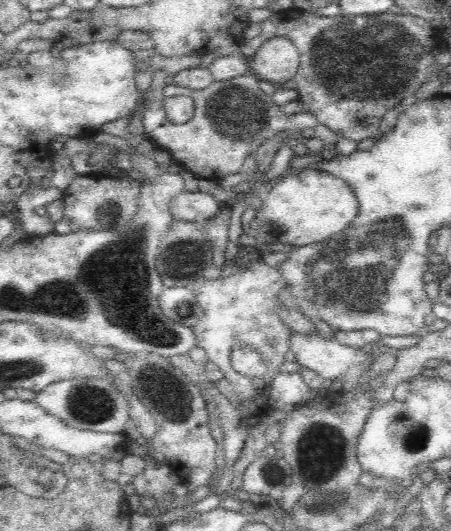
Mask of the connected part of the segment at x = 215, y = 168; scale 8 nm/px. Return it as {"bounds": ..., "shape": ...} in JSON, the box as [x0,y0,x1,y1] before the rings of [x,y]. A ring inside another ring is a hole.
{"bounds":[142,70,318,181],"shape":[[[251,70],[232,80],[213,81],[204,89],[192,90],[170,81],[164,87],[166,97],[188,95],[194,98],[195,114],[185,124],[172,124],[163,109],[163,103],[152,102],[144,112],[142,125],[145,137],[156,149],[168,151],[174,167],[190,172],[198,179],[219,181],[231,174],[240,173],[250,152],[285,131],[314,129],[318,120],[308,112],[300,112],[290,116],[267,96],[254,78]]]}

